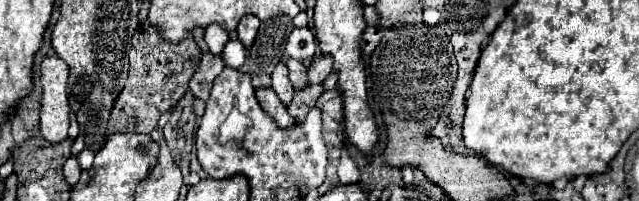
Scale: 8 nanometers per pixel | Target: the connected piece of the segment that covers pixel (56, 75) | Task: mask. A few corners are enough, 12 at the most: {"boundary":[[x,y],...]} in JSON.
{"boundary":[[41,61],[39,129],[59,143],[69,129],[67,63]]}

